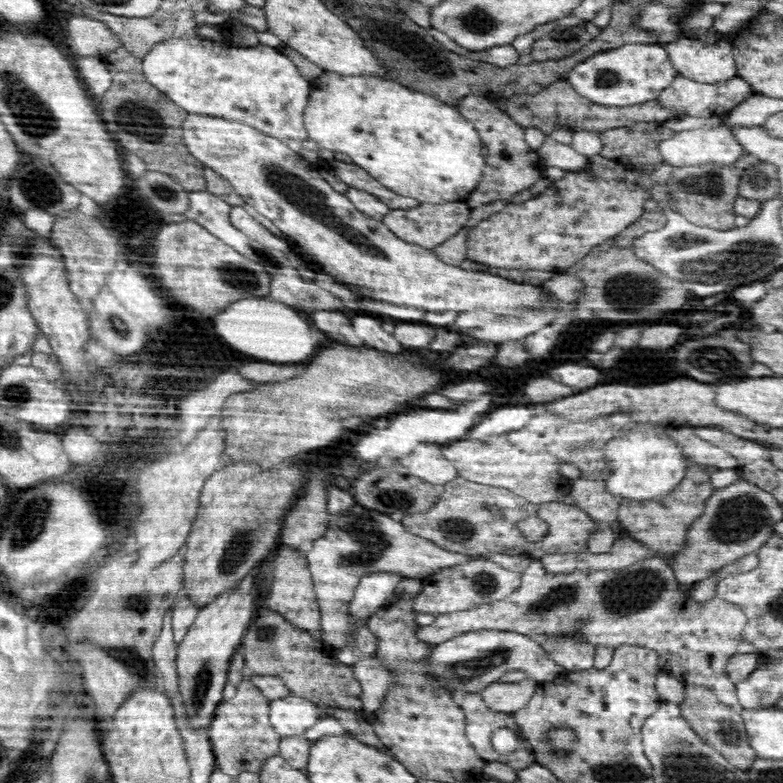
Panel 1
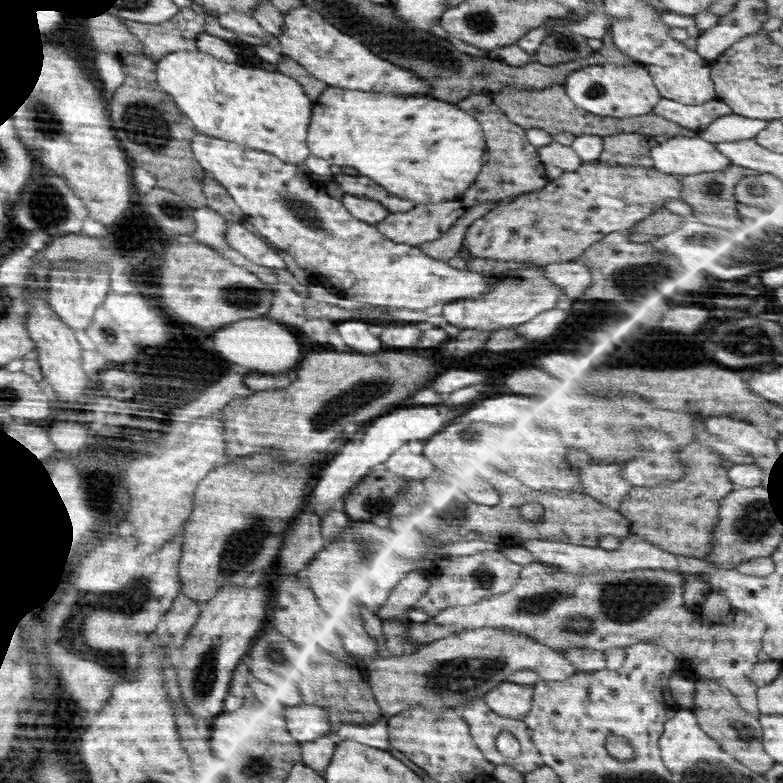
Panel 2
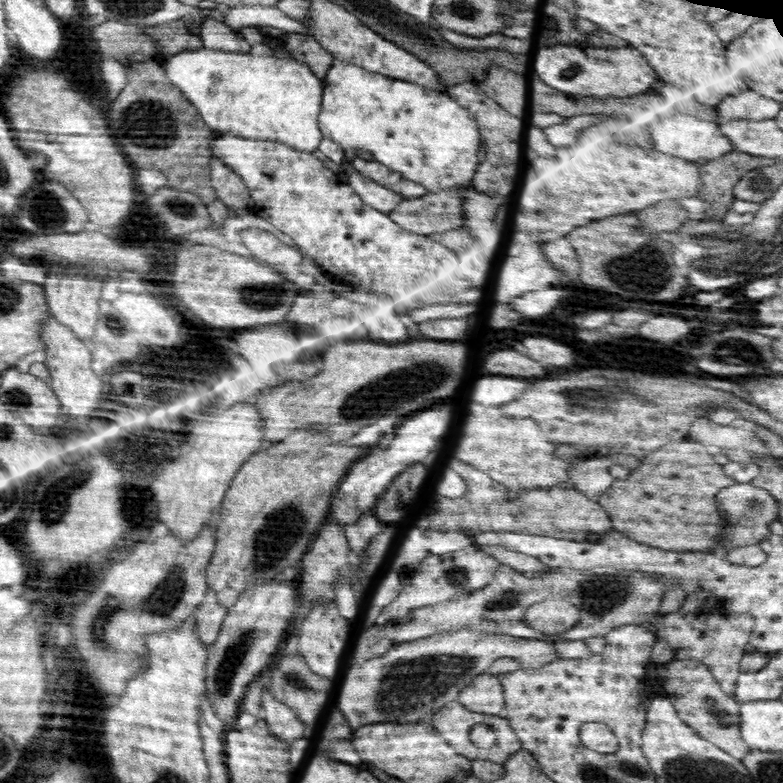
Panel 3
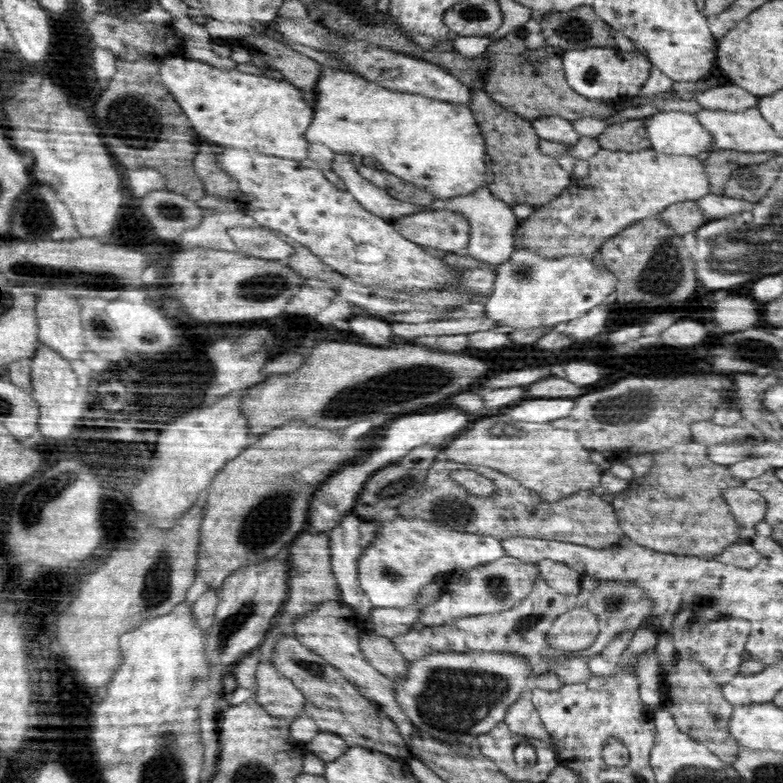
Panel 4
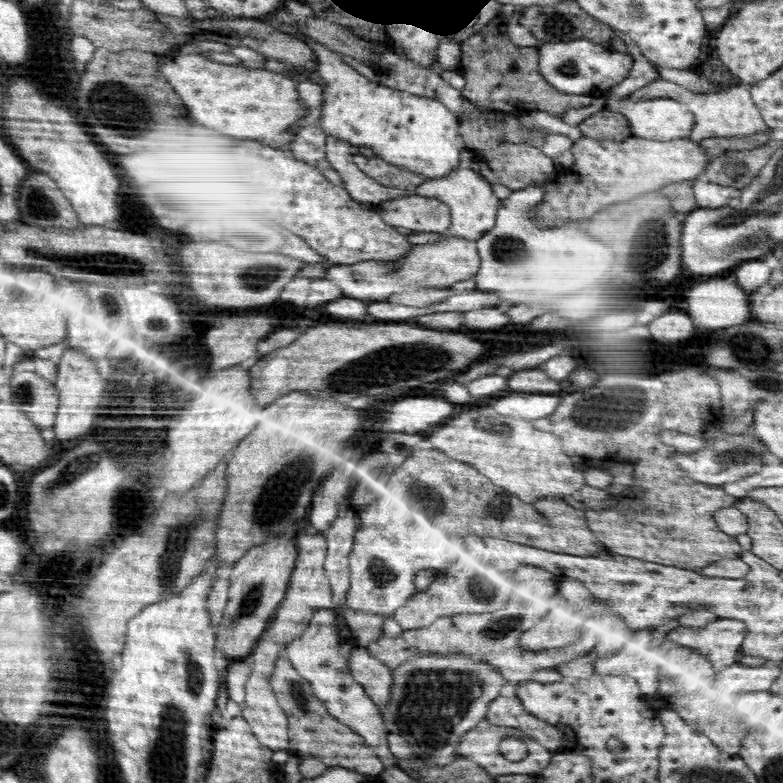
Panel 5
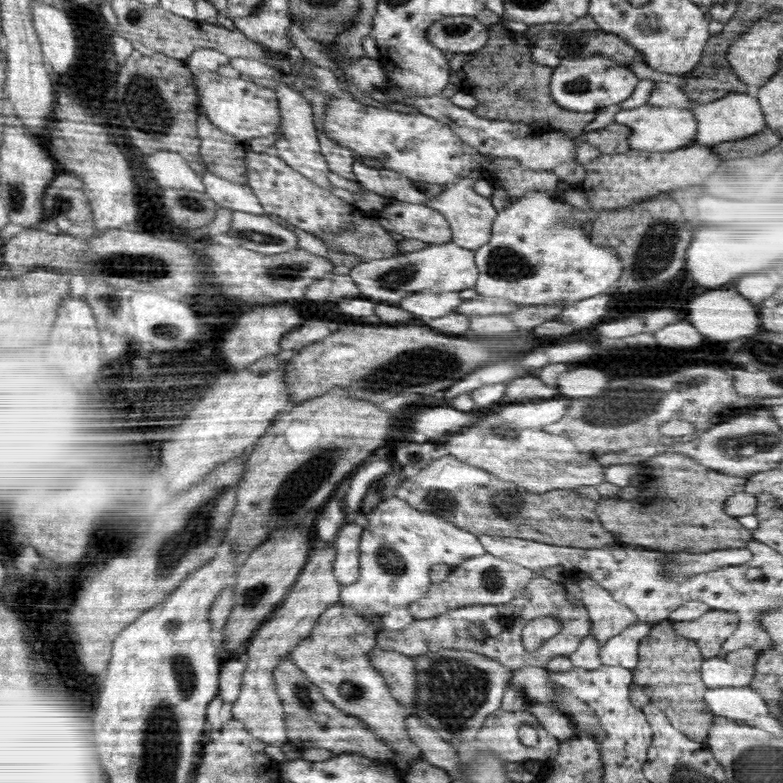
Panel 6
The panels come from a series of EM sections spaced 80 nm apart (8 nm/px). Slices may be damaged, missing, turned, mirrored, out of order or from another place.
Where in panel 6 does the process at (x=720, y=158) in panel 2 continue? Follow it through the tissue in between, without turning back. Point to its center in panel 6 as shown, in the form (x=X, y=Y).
(x=662, y=129)

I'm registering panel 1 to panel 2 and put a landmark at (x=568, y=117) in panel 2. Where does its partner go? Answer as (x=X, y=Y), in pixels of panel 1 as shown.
(x=568, y=110)

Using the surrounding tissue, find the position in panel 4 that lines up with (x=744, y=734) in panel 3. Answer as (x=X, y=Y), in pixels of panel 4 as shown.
(x=740, y=739)

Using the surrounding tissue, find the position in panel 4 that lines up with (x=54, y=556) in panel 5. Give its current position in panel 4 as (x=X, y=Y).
(x=37, y=571)

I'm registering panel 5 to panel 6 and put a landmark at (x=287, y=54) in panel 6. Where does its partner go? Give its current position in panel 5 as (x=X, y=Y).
(x=300, y=41)

